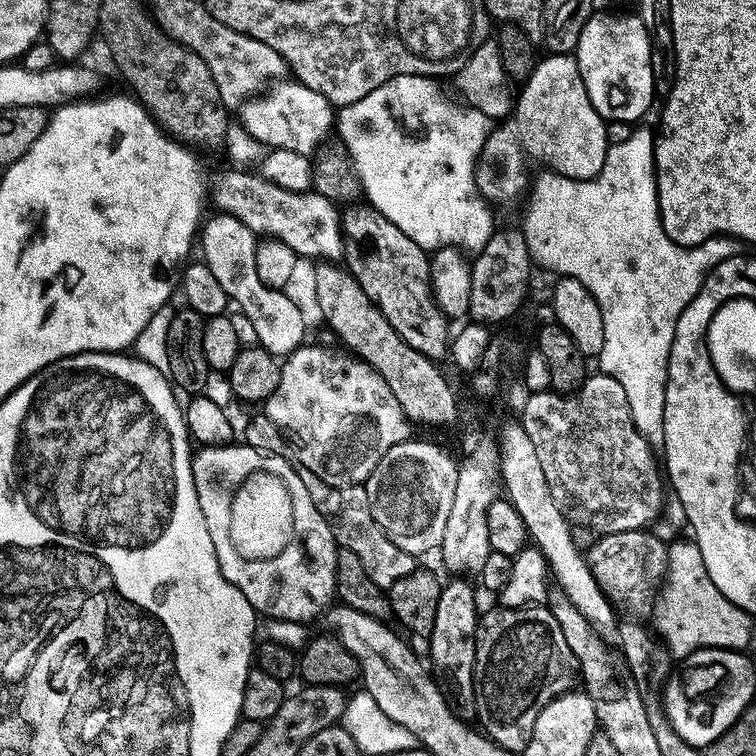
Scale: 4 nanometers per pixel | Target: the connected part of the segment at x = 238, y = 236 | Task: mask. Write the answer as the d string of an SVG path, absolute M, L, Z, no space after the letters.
M215 214L203 221L202 231L198 236L198 244L204 247L203 263L218 278L222 290L226 290L229 301L239 311L250 318L254 330L258 333L256 344L264 348L271 356L287 357L288 353L305 343L304 312L291 300L287 291L271 288L258 278L258 266L254 266L257 237L238 218Z

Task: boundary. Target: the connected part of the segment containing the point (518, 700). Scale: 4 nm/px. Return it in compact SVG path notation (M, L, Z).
M495 607L485 616L483 613L476 626L476 661L470 692L471 695L476 695L476 716L480 719L479 727L484 736L498 747L520 754L530 742L530 734L534 730L534 722L538 722L538 714L542 714L544 707L557 699L555 696L562 695L572 680L571 674L564 669L570 664L570 653L562 634L562 626L558 626L558 618L554 618L551 608Z

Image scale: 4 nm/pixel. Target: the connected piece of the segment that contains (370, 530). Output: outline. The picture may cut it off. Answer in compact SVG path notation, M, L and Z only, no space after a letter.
M300 468L299 473L310 498L314 498L314 506L318 506L318 510L332 527L337 545L341 549L358 554L359 561L378 587L390 589L394 586L394 582L398 582L398 578L406 578L406 574L416 569L417 557L394 546L394 542L390 542L390 538L381 530L378 522L374 522L374 514L370 510L370 498L361 485L348 484L344 488L335 488L322 482L322 478L318 478L318 474L313 474L311 470Z

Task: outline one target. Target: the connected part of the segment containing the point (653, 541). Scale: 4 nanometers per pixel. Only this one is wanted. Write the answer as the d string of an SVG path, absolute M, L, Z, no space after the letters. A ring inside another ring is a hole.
M639 528L625 532L606 532L592 549L587 549L586 559L594 582L602 590L604 597L612 607L624 612L628 618L651 617L656 607L656 597L660 594L660 585L664 583L664 574L668 571L668 544L657 533Z

